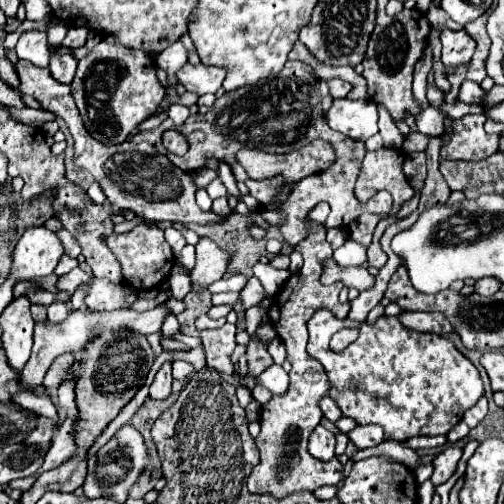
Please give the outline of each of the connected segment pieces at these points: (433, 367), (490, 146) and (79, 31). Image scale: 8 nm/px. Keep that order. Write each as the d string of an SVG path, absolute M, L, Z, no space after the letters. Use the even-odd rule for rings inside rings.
M317 311L307 325L307 351L325 367L331 383L329 395L345 417L353 417L359 425L381 425L385 439L407 441L415 435L447 435L483 395L477 367L449 339L435 333L409 331L397 317L383 315L369 327L359 321L341 321L331 311ZM341 327L359 329L359 337L345 351L335 353L329 341Z
M467 115L465 117L465 137L449 137L449 149L441 149L443 159L463 159L481 161L499 151L499 135L489 135L483 129L487 117Z
M71 27L67 37L63 39L63 47L81 47L81 45L85 45L87 35L89 35L89 29L85 29L85 27Z

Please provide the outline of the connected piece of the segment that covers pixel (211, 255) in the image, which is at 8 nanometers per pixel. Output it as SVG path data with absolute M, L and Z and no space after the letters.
M199 237L199 243L195 245L195 267L191 277L191 289L201 293L207 291L207 287L215 281L219 281L227 269L229 255L219 249L219 245L207 237Z

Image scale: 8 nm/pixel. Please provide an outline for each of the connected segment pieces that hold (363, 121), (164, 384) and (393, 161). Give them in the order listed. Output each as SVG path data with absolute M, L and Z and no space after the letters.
M333 99L325 119L331 129L357 141L365 141L377 133L377 107L373 101Z
M165 361L159 367L159 371L157 371L157 375L155 375L153 383L151 383L149 397L151 399L165 399L165 397L169 397L171 383L173 383L173 377L171 377L171 361Z
M381 147L365 155L357 183L357 199L371 199L377 191L385 189L393 195L393 211L397 213L405 201L415 195L415 189L409 185L403 173L405 153L393 147Z

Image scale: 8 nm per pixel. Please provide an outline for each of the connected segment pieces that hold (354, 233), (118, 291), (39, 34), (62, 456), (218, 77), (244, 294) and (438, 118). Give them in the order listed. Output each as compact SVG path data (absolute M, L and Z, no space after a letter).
M363 213L359 219L355 219L353 223L349 223L345 229L347 229L347 235L349 239L357 241L359 245L363 247L369 247L371 243L371 235L373 235L373 229L375 225L379 223L379 215L371 215L371 213Z
M93 279L89 295L85 299L85 305L91 311L111 311L111 309L129 307L135 299L137 299L137 295L135 293L125 295L123 289L121 289L121 285L113 285L109 281Z
M31 29L31 31L21 33L17 47L15 47L15 53L19 55L19 59L31 61L37 67L47 67L51 53L49 53L49 47L47 47L45 31Z
M67 417L65 423L61 423L59 429L55 431L51 449L45 455L43 467L39 469L41 473L43 471L49 471L49 469L55 469L55 467L59 467L61 463L65 463L67 459L73 457L73 453L77 449L77 443L75 443L75 423L73 423L73 419L77 419L77 417Z
M185 65L177 71L177 81L197 95L205 93L217 93L221 89L221 83L225 79L223 67L207 67L207 65Z
M251 277L251 281L249 281L249 283L245 285L245 289L241 291L241 311L247 311L249 307L257 305L257 303L264 298L269 297L265 294L261 283L259 283L255 277Z
M429 106L416 117L418 131L428 136L439 136L444 130L444 119L433 107Z

